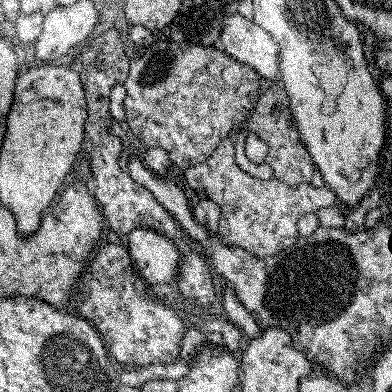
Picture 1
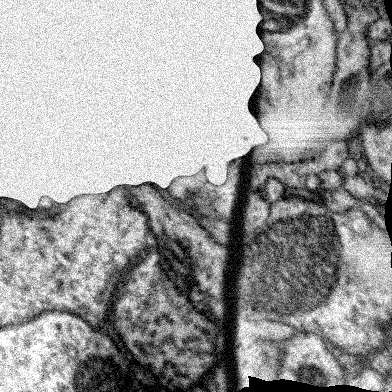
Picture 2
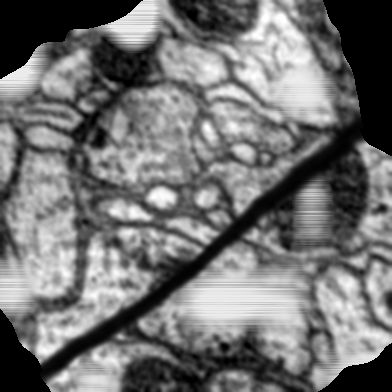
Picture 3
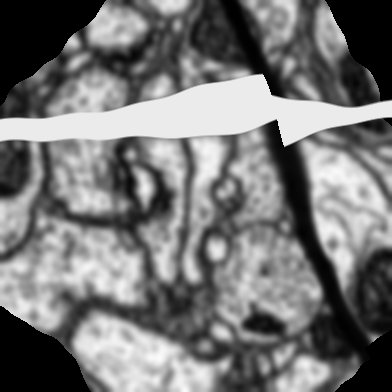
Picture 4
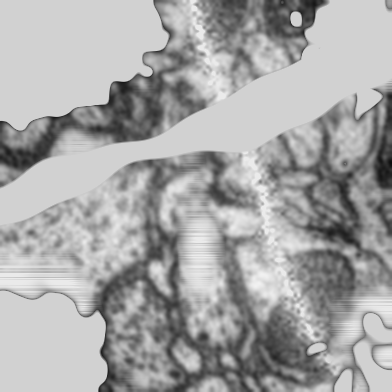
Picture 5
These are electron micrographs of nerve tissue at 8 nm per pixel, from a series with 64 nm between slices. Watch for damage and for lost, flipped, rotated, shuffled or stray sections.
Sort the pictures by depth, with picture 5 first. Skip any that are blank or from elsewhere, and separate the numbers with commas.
5, 2, 3, 4, 1

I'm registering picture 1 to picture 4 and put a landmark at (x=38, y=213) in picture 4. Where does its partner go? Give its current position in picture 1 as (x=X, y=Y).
(x=59, y=301)

